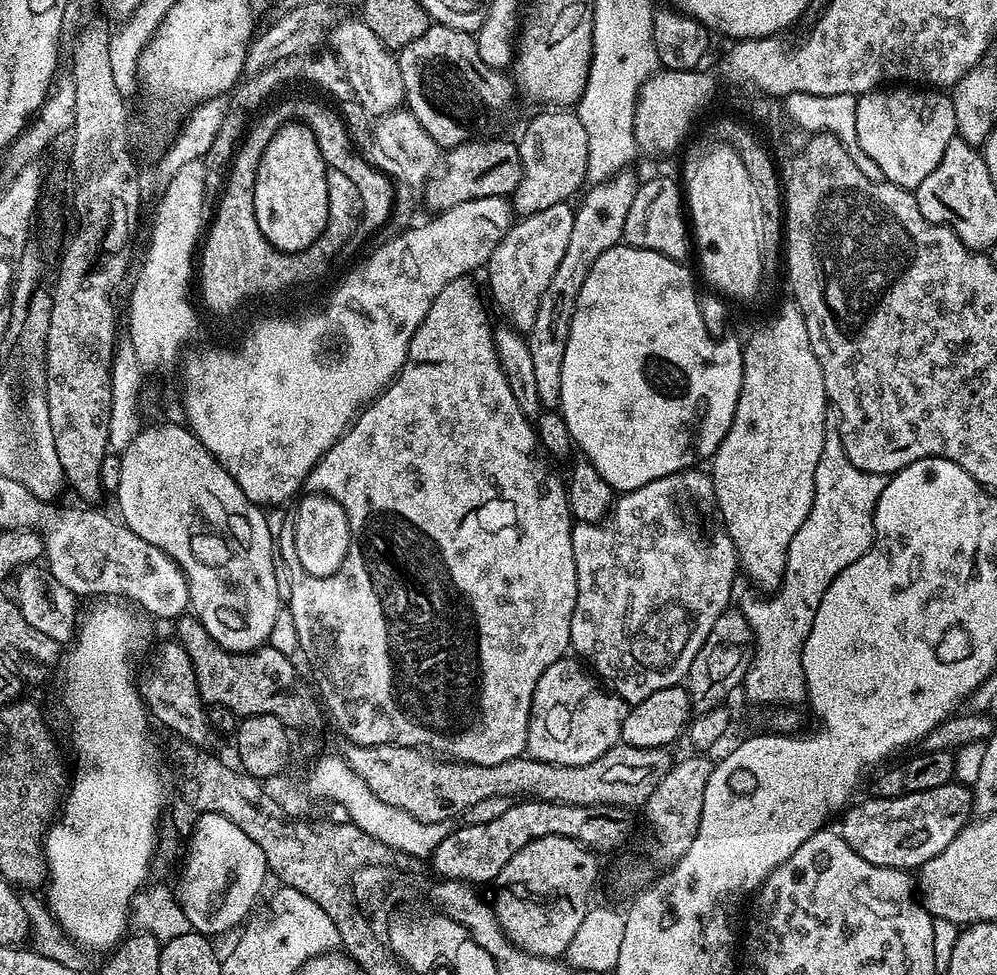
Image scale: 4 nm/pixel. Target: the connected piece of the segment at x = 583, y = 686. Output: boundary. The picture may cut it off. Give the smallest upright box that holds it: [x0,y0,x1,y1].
[527,656,629,765]

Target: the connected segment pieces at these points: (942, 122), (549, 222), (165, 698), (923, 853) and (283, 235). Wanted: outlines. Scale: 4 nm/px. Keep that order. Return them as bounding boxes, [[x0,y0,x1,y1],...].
[[855,86,957,190],[486,202,575,330],[142,642,212,746],[838,782,974,870],[254,122,328,252]]

